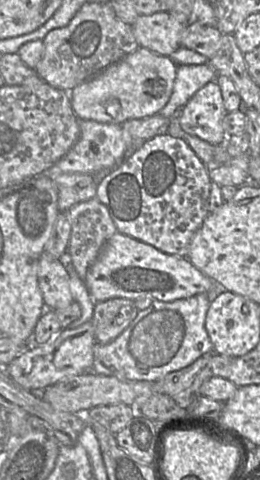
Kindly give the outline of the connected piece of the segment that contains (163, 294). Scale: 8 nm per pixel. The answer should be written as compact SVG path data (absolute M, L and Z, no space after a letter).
M116 232L107 241L90 267L85 283L96 303L114 298L135 301L146 297L162 302L173 302L208 292L213 285L213 281L197 269L188 258L163 253L120 232Z

